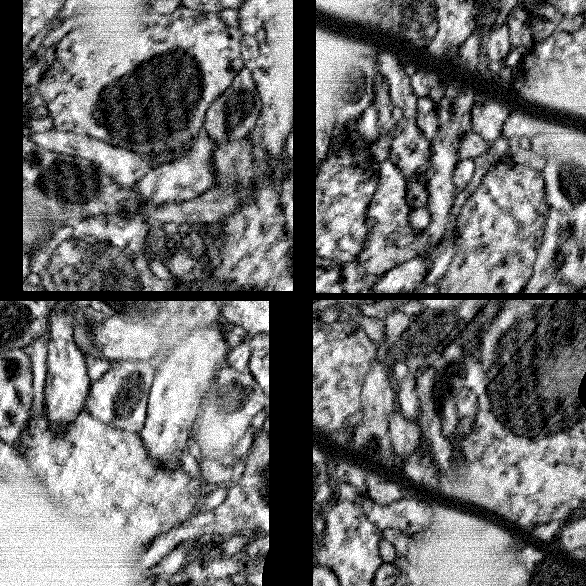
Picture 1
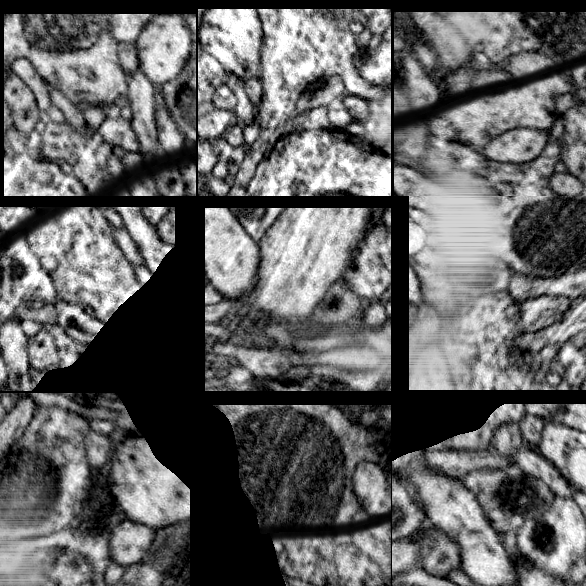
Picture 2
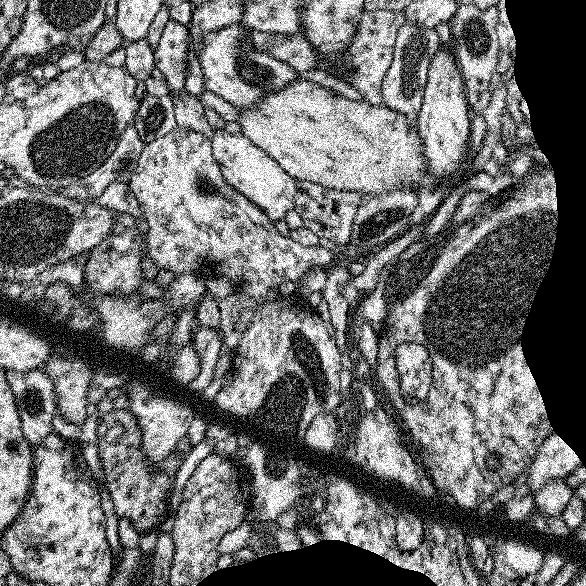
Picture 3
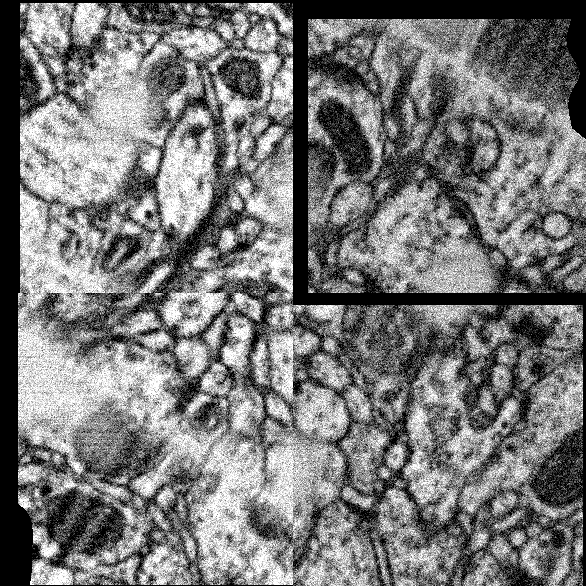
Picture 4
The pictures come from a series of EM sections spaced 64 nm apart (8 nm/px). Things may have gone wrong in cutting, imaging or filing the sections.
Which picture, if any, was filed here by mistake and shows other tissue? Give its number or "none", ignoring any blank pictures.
none

